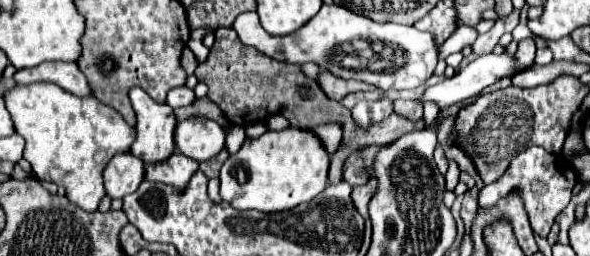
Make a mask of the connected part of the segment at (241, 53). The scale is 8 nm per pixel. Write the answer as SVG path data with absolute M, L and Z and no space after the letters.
M218 28L214 36L216 36L216 42L210 48L206 62L198 64L194 74L200 82L208 84L208 98L220 106L220 110L226 114L230 124L244 128L254 122L264 122L264 118L274 114L284 116L290 122L290 126L298 126L298 128L314 128L320 124L340 122L344 124L344 138L336 152L336 156L340 158L344 158L354 148L372 146L372 144L380 144L380 146L390 144L408 132L424 128L424 118L414 122L406 116L392 112L382 122L372 124L370 128L358 130L354 126L350 110L346 110L340 102L328 100L318 80L306 76L298 64L278 62L270 56L264 56L260 50L242 44L234 28Z

